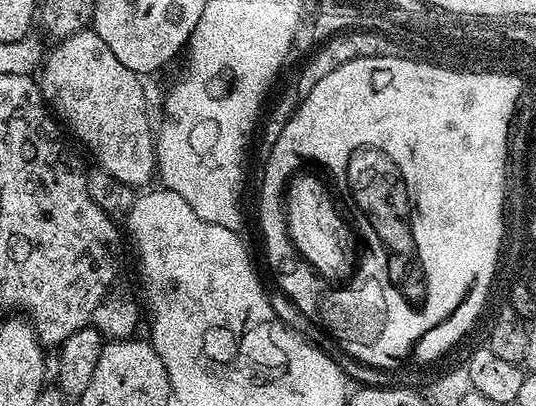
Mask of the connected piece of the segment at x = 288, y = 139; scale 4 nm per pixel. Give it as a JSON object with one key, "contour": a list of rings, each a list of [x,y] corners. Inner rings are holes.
{"contour":[[[361,56],[349,60],[341,69],[333,69],[329,77],[321,77],[317,85],[299,103],[292,119],[285,125],[281,137],[269,152],[263,162],[263,184],[259,187],[259,231],[263,234],[263,255],[267,258],[267,267],[275,278],[275,283],[291,298],[291,303],[307,319],[316,319],[340,343],[342,350],[356,351],[358,362],[364,359],[372,361],[394,361],[404,357],[421,357],[429,353],[443,351],[446,343],[463,334],[464,328],[471,319],[475,319],[475,311],[482,302],[482,296],[488,286],[488,275],[495,264],[495,246],[499,243],[499,222],[501,221],[500,202],[504,196],[503,175],[505,161],[503,160],[504,135],[506,135],[507,119],[512,103],[519,93],[518,81],[504,81],[499,75],[459,75],[452,71],[431,71],[431,67],[402,62],[401,57]],[[312,158],[323,159],[323,165],[333,165],[339,171],[341,185],[338,194],[347,203],[352,203],[353,214],[363,218],[363,231],[367,231],[367,244],[358,260],[359,268],[355,271],[351,283],[344,287],[331,287],[291,241],[291,231],[287,227],[285,214],[285,184],[299,170],[301,161]]]}

